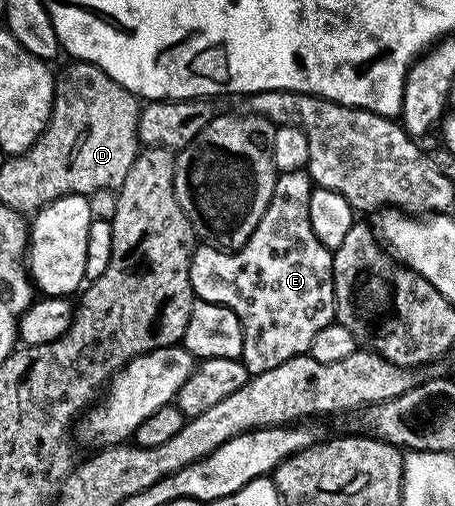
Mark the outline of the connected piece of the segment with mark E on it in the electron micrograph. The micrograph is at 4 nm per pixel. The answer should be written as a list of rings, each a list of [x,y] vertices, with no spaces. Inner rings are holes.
[[[303,169],[280,172],[275,179],[273,199],[257,231],[241,248],[234,251],[214,249],[200,244],[191,254],[189,279],[191,289],[200,301],[229,307],[237,315],[243,328],[242,363],[248,374],[264,373],[294,357],[304,356],[313,343],[313,335],[321,327],[335,321],[335,288],[333,287],[332,250],[327,249],[313,235],[313,223],[309,223],[309,195],[313,188],[311,177]]]

